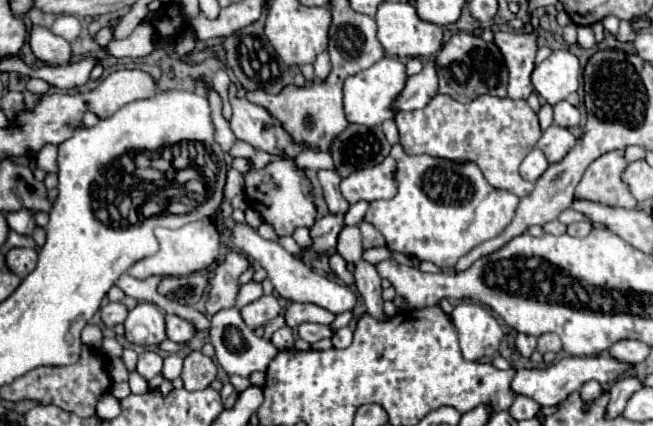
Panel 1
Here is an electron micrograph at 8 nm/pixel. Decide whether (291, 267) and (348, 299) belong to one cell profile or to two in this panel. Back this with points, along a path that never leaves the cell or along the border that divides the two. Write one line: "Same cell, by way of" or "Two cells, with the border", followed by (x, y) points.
Same cell, by way of (312, 278), (348, 298)

